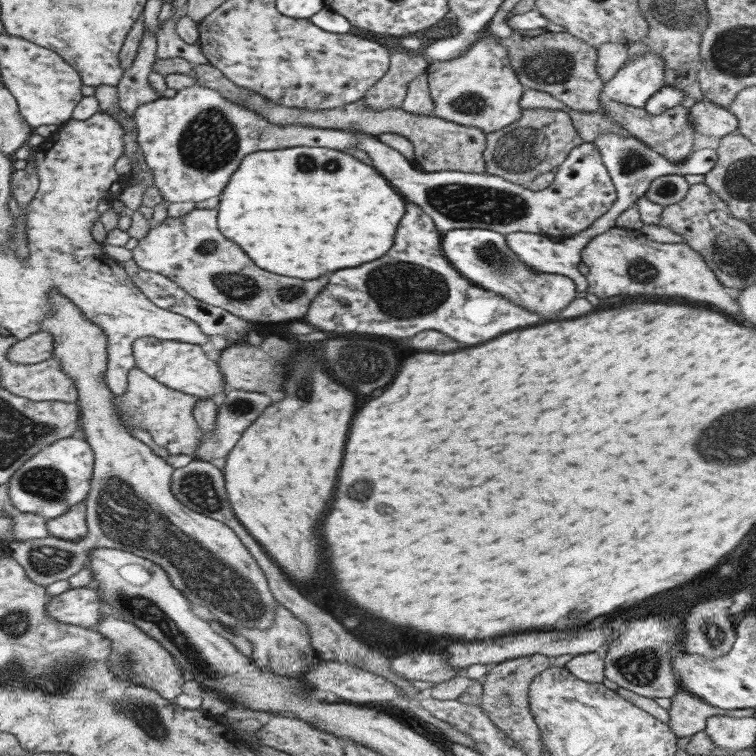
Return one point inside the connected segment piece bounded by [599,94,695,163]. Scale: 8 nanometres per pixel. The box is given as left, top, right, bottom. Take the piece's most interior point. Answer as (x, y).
(669, 133)

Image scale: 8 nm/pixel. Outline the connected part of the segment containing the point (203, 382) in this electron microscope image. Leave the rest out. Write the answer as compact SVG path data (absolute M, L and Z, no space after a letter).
M143 336L133 341L131 350L134 366L168 389L183 392L197 399L211 398L215 401L219 401L226 391L223 386L223 375L217 367L215 358L213 359L204 347Z

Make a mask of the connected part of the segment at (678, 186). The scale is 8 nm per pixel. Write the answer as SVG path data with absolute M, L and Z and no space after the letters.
M663 175L649 182L644 196L647 200L664 207L683 198L687 193L687 187L689 184L683 176Z

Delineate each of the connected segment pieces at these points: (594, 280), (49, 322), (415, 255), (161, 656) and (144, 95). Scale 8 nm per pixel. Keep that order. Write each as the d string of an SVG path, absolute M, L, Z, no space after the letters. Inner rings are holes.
M613 226L595 235L581 252L587 266L587 292L597 298L609 296L671 296L691 302L717 306L721 312L739 316L734 294L727 290L705 264L701 255L687 243L658 243L645 239L640 230L625 230Z
M49 293L49 302L53 306L53 315L47 315L39 323L39 332L49 332L53 338L53 358L59 360L59 366L73 380L77 390L76 406L81 412L83 424L81 439L91 448L94 455L91 486L85 501L85 536L77 541L63 542L53 538L31 539L23 542L11 542L8 550L13 560L16 560L25 575L38 585L47 584L56 580L67 579L80 569L89 565L89 550L93 548L113 548L134 553L141 558L157 564L169 578L173 587L177 589L192 604L205 606L213 618L221 620L222 625L231 628L245 627L267 629L274 617L275 600L267 590L267 582L257 568L251 554L243 548L239 538L225 524L201 513L188 510L180 504L169 490L171 476L174 469L166 460L153 454L153 450L137 438L130 436L121 425L119 413L113 407L113 394L105 385L105 364L107 364L108 344L101 327L89 321L77 307L59 293Z
M405 201L403 209L405 216L397 226L393 246L389 248L389 252L369 264L333 272L329 276L329 282L325 284L325 290L311 300L309 310L301 318L302 321L325 332L357 332L357 334L389 336L391 339L409 338L421 330L439 330L461 344L473 346L491 340L493 336L499 336L503 332L531 326L541 320L541 316L537 316L535 312L529 312L517 306L517 303L511 303L503 295L475 286L462 277L461 273L457 272L443 256L440 245L441 232L435 229L431 218L416 204L410 202Z
M101 614L94 629L111 641L111 652L107 658L107 667L115 679L137 683L155 691L160 697L172 702L184 684L184 678L170 652L167 652L153 637L147 636L141 629L127 621L120 621L109 614Z
M144 32L137 46L131 65L123 71L121 79L114 87L116 89L116 103L123 116L129 116L132 120L133 112L137 106L158 100L161 96L147 82L147 76L151 72L151 66L157 59L156 38L150 33Z

